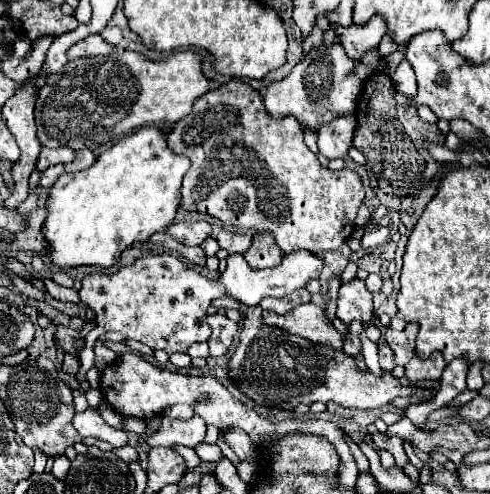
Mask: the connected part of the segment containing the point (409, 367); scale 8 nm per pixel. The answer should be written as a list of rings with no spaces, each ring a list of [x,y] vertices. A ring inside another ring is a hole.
[[[432,354],[428,360],[420,360],[420,358],[412,358],[406,366],[404,366],[404,376],[416,384],[416,382],[424,382],[424,380],[440,380],[442,372],[444,372],[444,358],[440,354]]]

